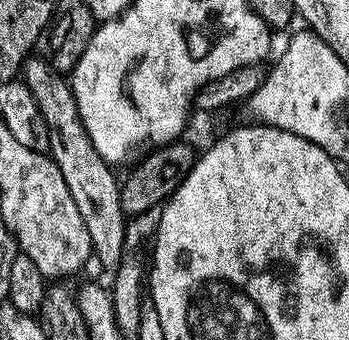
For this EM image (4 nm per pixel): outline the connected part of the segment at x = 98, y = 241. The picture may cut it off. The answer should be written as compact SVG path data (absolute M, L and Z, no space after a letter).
M29 57L24 60L22 82L30 89L30 93L34 93L38 109L42 109L42 117L48 130L47 154L52 156L58 169L62 169L62 177L66 177L66 189L70 189L70 197L74 197L74 205L78 205L78 213L82 213L82 221L86 221L86 230L90 232L95 262L104 266L104 272L98 276L99 282L111 284L120 260L126 255L126 216L120 196L121 180L118 175L116 179L112 172L115 170L101 157L98 149L94 149L80 120L72 84L61 72L55 71L42 58Z

